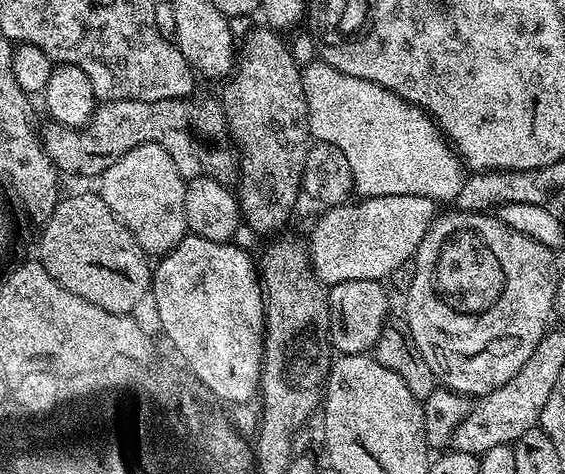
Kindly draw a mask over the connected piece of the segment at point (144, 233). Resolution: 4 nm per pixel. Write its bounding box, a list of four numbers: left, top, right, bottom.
[99,143,189,257]

